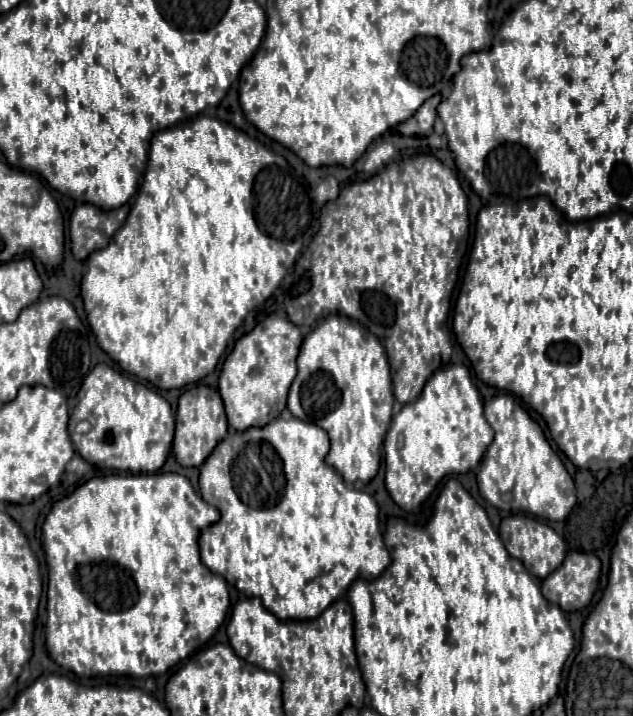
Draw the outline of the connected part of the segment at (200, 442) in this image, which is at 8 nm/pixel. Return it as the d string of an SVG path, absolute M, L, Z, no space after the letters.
M197 385L187 389L177 403L177 417L175 417L175 437L173 437L173 455L177 463L185 467L201 467L207 459L209 451L227 435L227 417L219 397L219 391L207 385Z

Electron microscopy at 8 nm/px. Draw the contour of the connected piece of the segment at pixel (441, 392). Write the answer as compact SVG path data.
M447 363L427 379L415 401L391 417L383 439L387 491L399 507L417 511L445 475L467 473L477 467L491 441L493 429L483 415L483 399L471 381L469 369Z

